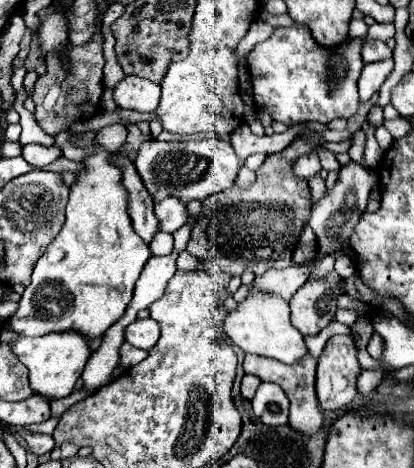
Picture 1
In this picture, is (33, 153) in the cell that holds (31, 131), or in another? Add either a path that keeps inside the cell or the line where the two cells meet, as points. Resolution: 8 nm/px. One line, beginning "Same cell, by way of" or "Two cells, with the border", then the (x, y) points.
Two cells, with the border (22, 146), (26, 146), (26, 144), (42, 144), (43, 146), (52, 146), (52, 144), (55, 143)

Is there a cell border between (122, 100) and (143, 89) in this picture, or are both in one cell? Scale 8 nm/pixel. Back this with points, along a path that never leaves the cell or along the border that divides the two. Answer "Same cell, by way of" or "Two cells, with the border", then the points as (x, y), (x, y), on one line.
Same cell, by way of (135, 92), (144, 94)

